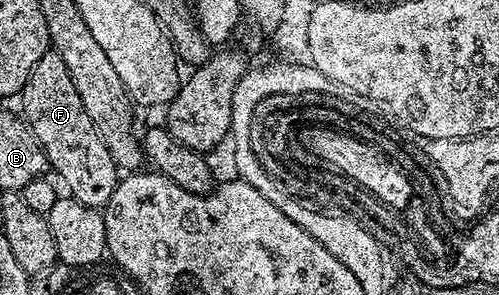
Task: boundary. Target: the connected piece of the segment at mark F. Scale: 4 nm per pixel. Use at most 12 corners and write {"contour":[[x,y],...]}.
{"contour":[[42,55],[20,112],[68,196],[108,205],[119,170],[71,71]]}

